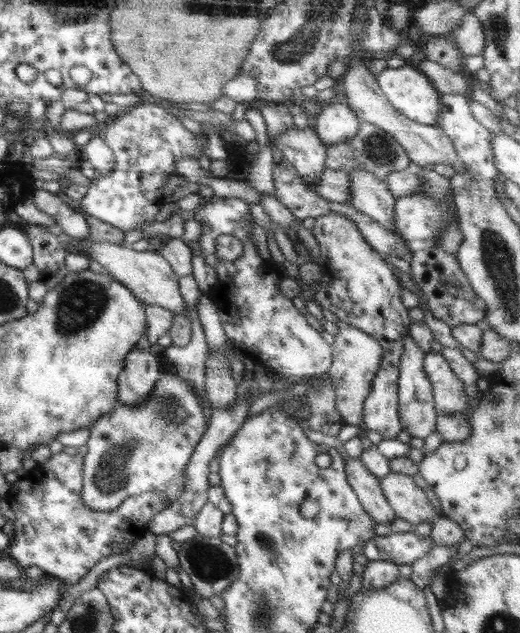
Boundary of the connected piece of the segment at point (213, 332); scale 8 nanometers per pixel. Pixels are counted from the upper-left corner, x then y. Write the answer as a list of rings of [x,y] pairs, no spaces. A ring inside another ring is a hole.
[[[204,292],[200,294],[199,301],[197,301],[197,312],[202,324],[202,329],[204,329],[209,351],[218,352],[218,348],[222,350],[222,348],[226,346],[228,337],[222,329],[222,322],[220,322],[216,305],[212,303],[210,297]]]

